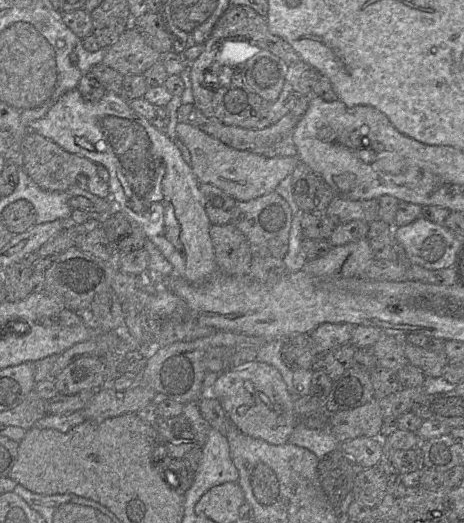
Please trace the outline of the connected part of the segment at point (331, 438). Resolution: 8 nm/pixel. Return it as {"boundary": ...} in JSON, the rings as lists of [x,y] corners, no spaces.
{"boundary":[[[299,421],[291,433],[289,443],[307,448],[313,452],[318,459],[323,458],[326,454],[340,449],[341,442],[327,428],[313,429],[306,427]]]}

